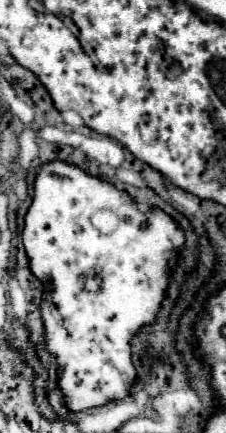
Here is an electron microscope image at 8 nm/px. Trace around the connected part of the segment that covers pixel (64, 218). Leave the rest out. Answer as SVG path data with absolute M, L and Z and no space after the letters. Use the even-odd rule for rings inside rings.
M48 161L36 173L34 199L24 215L22 243L32 275L46 283L40 303L46 329L46 349L60 365L58 389L64 393L64 403L72 413L102 407L130 395L130 389L138 379L132 363L132 339L144 325L156 321L170 281L170 271L178 265L178 253L184 247L184 241L186 233L166 211L138 211L136 201L126 191L102 177L88 175L78 165ZM98 209L112 209L118 215L118 227L110 235L102 235L88 221L88 217Z

